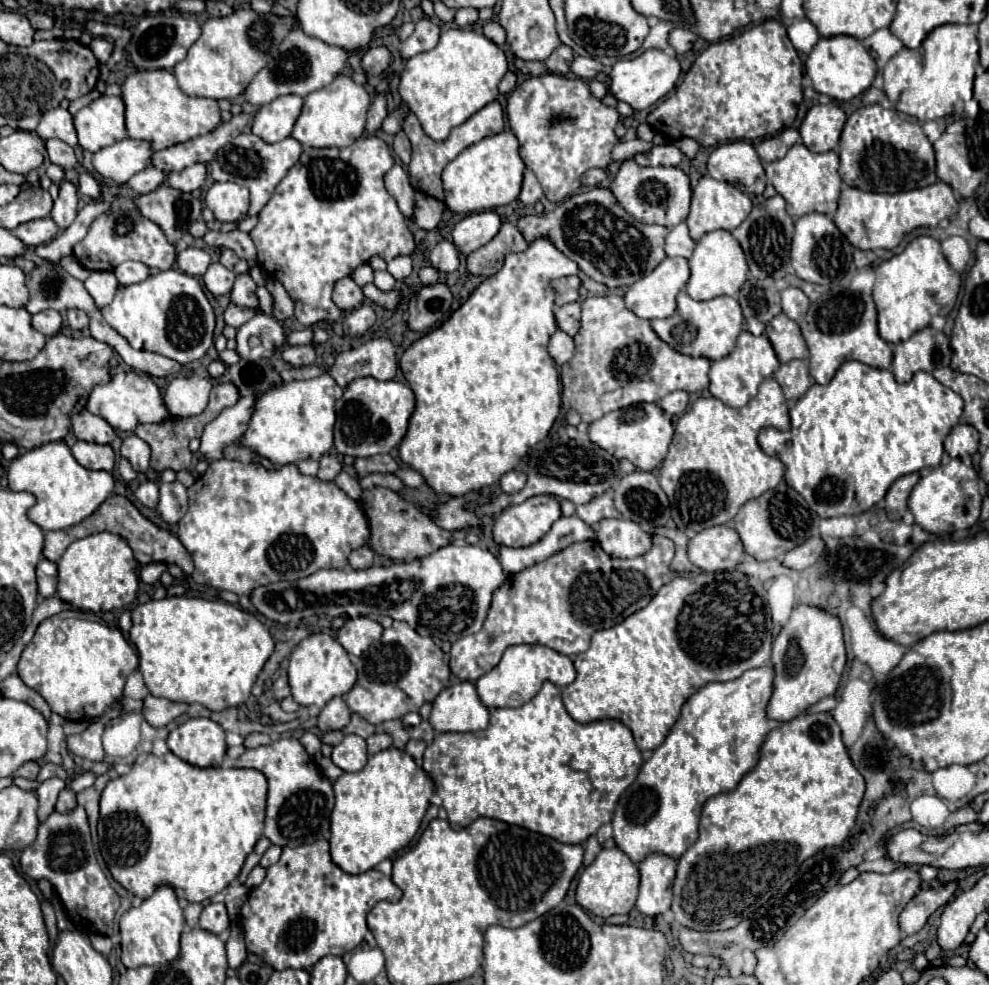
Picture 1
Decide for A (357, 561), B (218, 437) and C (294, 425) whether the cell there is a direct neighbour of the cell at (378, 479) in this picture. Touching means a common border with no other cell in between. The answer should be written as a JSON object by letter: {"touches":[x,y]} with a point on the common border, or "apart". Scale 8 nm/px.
{"A":"apart","B":"apart","C":"apart"}

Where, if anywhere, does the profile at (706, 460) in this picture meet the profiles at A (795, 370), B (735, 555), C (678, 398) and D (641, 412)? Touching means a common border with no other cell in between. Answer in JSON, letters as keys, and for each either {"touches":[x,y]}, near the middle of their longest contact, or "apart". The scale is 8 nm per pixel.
{"A":{"touches":[781,390]},"B":{"touches":[705,529]},"C":{"touches":[686,410]},"D":{"touches":[669,445]}}

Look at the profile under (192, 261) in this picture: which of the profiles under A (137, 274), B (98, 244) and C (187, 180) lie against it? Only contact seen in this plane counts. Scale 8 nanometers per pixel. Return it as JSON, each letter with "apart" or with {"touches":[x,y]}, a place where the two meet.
{"A":"apart","B":{"touches":[175,257]},"C":"apart"}

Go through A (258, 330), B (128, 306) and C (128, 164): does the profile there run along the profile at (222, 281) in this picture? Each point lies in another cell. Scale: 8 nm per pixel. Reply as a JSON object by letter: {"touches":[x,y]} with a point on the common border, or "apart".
{"A":"apart","B":{"touches":[204,288]},"C":"apart"}

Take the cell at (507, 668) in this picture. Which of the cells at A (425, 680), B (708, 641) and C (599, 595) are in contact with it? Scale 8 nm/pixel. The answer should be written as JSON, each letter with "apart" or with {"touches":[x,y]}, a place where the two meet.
{"A":"apart","B":{"touches":[575,674]},"C":{"touches":[520,644]}}

